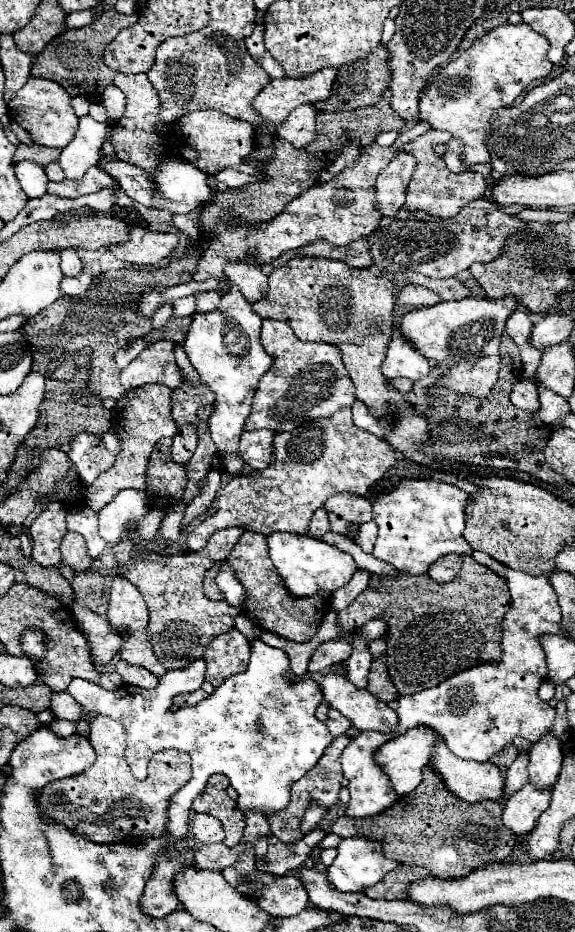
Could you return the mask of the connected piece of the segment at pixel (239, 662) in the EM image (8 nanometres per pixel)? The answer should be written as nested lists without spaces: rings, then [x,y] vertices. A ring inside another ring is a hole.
[[[232,627],[228,633],[216,635],[204,651],[204,661],[208,665],[206,681],[210,681],[214,687],[220,687],[230,675],[244,673],[248,659],[250,643],[236,627]]]

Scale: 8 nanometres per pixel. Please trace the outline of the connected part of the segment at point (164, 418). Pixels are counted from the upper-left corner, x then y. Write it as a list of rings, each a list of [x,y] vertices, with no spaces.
[[[160,383],[142,385],[136,389],[130,389],[122,395],[120,401],[116,401],[112,409],[112,431],[120,439],[120,453],[116,455],[116,463],[98,475],[98,479],[88,486],[87,503],[95,512],[99,512],[104,505],[108,505],[118,491],[122,489],[146,489],[146,465],[148,457],[162,437],[174,437],[176,435],[176,423],[170,415],[172,407],[172,389]]]

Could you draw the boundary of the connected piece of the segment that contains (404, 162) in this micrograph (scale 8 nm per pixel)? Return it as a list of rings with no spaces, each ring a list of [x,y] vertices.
[[[398,155],[392,159],[376,179],[376,209],[388,217],[394,215],[404,205],[404,189],[408,187],[408,179],[416,169],[416,159],[412,155]]]

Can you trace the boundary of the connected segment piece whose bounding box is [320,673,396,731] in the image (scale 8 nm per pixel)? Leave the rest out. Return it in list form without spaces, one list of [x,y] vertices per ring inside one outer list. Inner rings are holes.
[[[326,673],[320,679],[324,699],[330,707],[348,717],[360,731],[394,731],[396,713],[376,699],[370,691],[354,687],[338,673]]]

